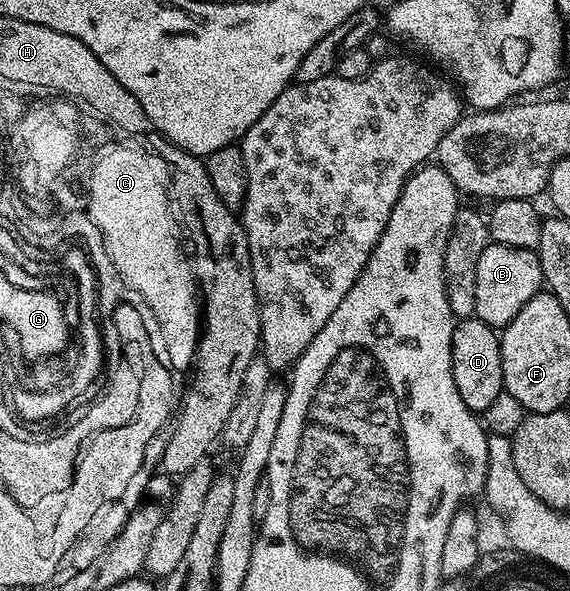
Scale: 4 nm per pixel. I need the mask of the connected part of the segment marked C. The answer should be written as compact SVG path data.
M103 150L102 156L98 157L100 167L95 167L94 171L94 197L92 199L92 209L95 218L98 219L99 225L103 226L104 233L107 235L107 250L111 250L111 258L115 258L115 262L119 262L119 270L123 270L123 274L127 274L127 278L131 278L131 282L135 282L135 286L139 286L139 290L143 290L143 295L147 297L147 302L151 302L151 306L155 306L155 317L161 324L161 332L164 333L164 348L166 350L165 358L169 363L172 371L192 369L195 361L195 352L199 348L199 336L201 333L201 302L197 297L197 283L192 267L183 259L183 250L179 247L180 231L177 229L176 223L173 221L173 207L169 201L169 175L167 173L167 165L165 160L161 160L158 154L156 158L148 158L144 154L137 154L133 150Z

